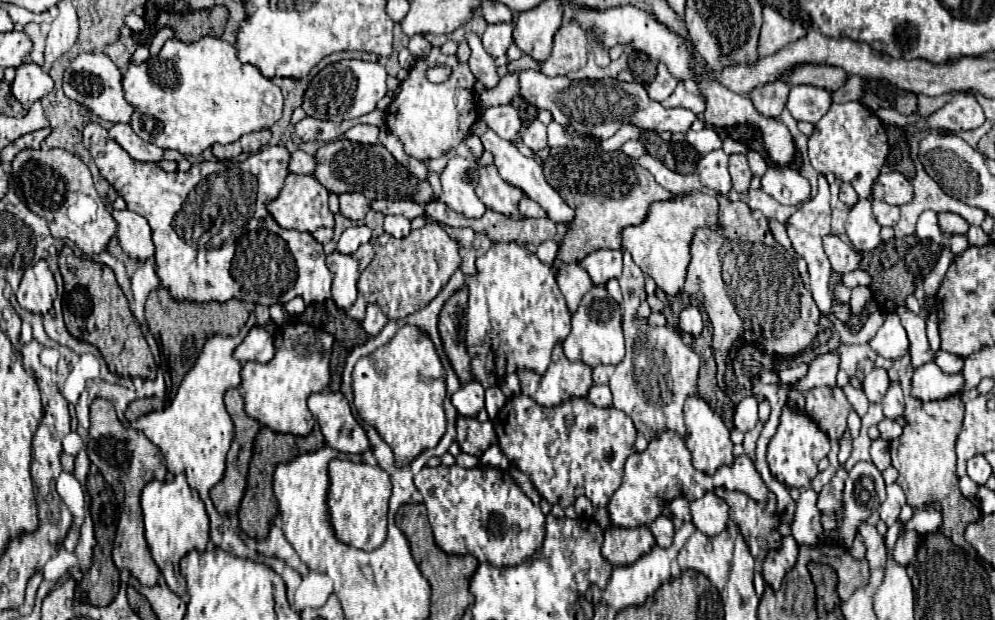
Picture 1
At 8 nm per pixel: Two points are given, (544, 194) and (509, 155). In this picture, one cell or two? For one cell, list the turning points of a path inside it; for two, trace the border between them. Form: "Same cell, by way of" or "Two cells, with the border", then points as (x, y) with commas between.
Same cell, by way of (523, 176)

